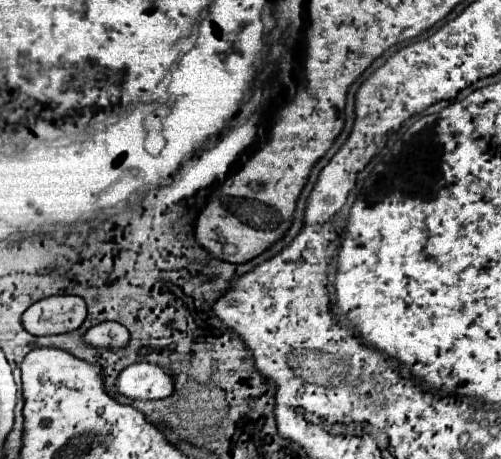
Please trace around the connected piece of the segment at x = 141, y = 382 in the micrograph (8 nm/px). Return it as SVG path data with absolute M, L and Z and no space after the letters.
M138 362L120 372L116 390L130 400L156 400L172 394L172 376L160 366Z

